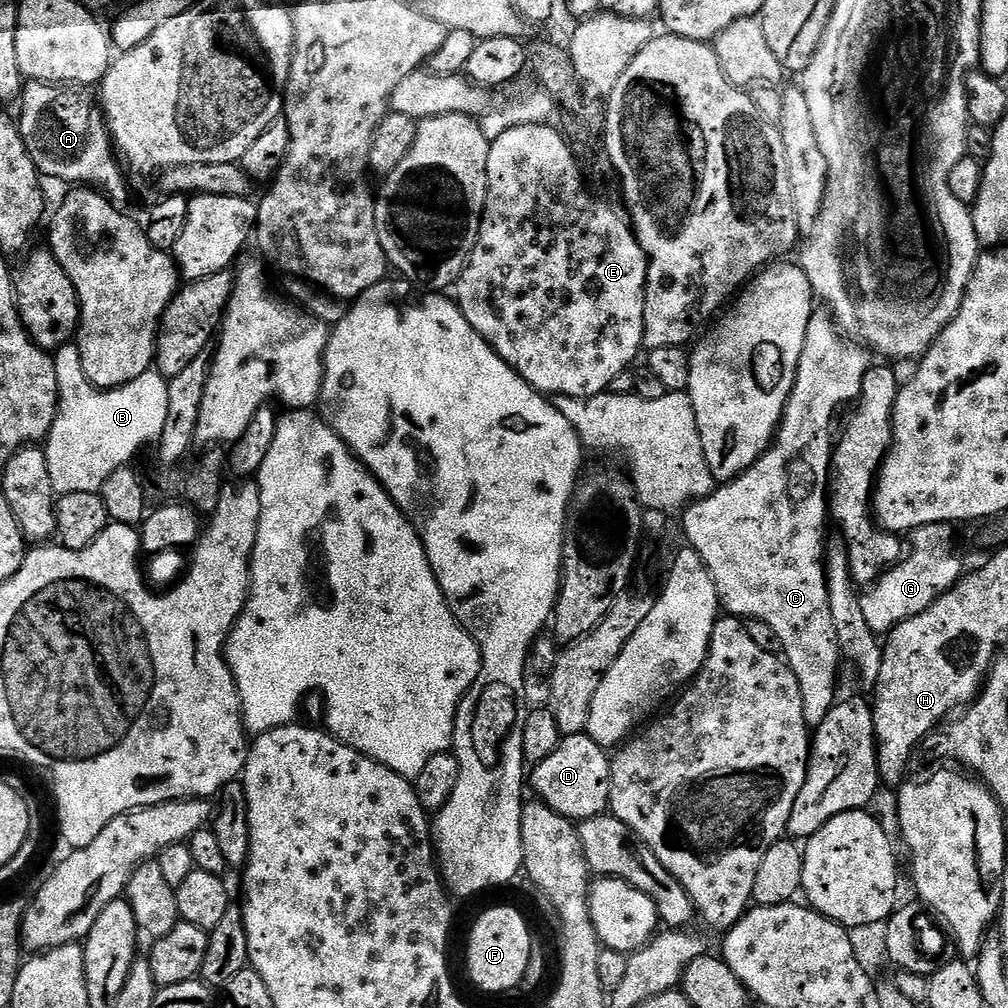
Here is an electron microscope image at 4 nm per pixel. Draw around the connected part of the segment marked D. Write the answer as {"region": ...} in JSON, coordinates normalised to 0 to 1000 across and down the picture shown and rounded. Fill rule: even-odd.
{"region":[[[582,728],[560,730],[554,744],[527,763],[527,785],[529,782],[539,798],[563,813],[574,815],[598,810],[607,797],[607,756],[601,743]]]}

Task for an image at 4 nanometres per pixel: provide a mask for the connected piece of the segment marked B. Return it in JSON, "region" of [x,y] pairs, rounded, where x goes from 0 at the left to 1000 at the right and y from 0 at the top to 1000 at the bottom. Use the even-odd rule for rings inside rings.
{"region":[[[74,340],[56,346],[54,356],[60,406],[46,438],[52,484],[57,493],[74,488],[98,489],[113,466],[128,463],[150,437],[158,438],[165,404],[164,374],[149,367],[120,385],[100,387],[85,375]]]}

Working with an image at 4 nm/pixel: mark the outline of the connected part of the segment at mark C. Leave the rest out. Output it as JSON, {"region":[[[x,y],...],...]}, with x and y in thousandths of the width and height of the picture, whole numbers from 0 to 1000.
{"region":[[[807,309],[802,326],[800,327],[800,339],[796,343],[796,351],[792,359],[790,368],[790,378],[786,384],[786,390],[782,396],[782,401],[778,404],[778,413],[774,416],[774,424],[771,425],[769,434],[761,446],[754,451],[752,458],[744,462],[737,470],[728,476],[715,479],[709,488],[706,488],[699,496],[692,496],[682,501],[678,509],[679,520],[677,518],[677,528],[681,533],[682,539],[696,554],[696,558],[702,563],[702,567],[710,575],[710,584],[714,594],[714,602],[723,611],[731,613],[741,613],[742,615],[755,615],[772,629],[776,637],[778,646],[777,654],[780,656],[786,668],[792,673],[792,681],[796,685],[796,700],[800,708],[800,716],[803,723],[809,724],[819,712],[825,699],[830,697],[829,674],[833,671],[833,659],[835,660],[835,648],[831,629],[827,625],[827,612],[823,609],[823,589],[819,579],[819,565],[817,564],[817,550],[819,547],[819,531],[817,527],[823,521],[823,469],[825,466],[825,450],[827,447],[827,429],[825,433],[825,416],[829,413],[829,404],[837,401],[840,397],[844,399],[852,398],[855,379],[859,375],[862,365],[866,364],[866,350],[856,341],[848,341],[844,337],[834,332],[826,314],[820,309]]]}

